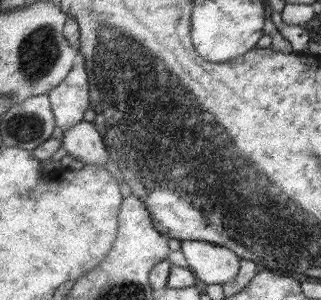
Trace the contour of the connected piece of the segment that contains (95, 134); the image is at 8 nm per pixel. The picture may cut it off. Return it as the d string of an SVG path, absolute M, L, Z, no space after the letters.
M82 120L63 133L62 146L69 155L88 165L104 166L109 159L102 133L93 122Z

